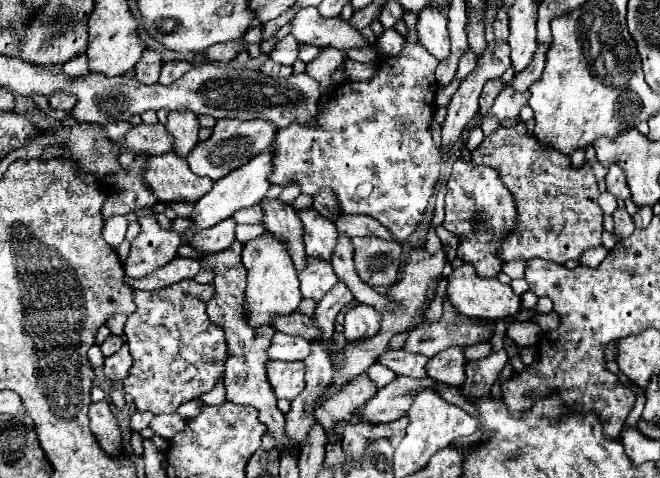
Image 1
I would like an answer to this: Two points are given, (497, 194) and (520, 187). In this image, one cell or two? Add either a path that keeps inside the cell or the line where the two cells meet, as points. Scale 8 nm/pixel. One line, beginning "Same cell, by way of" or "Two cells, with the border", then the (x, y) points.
Two cells, with the border (470, 162), (475, 165), (492, 167), (499, 174), (503, 185), (511, 192), (514, 199), (517, 212), (515, 228), (512, 228), (507, 233), (498, 249)

